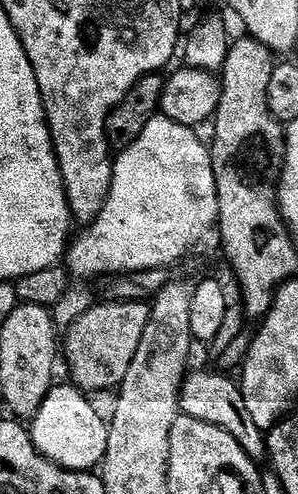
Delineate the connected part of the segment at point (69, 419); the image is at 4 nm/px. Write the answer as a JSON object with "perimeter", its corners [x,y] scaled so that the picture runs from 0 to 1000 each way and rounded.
{"perimeter":[[[181,779],[97,862],[104,891],[158,931],[258,955],[315,953],[362,911],[362,852],[295,810],[252,779]]]}

